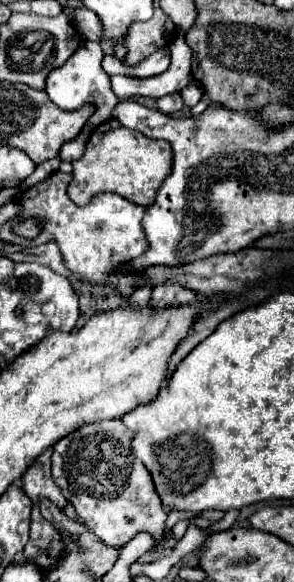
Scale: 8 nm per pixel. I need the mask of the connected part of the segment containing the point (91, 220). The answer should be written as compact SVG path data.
M54 171L42 183L22 191L18 199L22 207L20 213L36 213L42 219L48 219L46 229L42 229L42 233L36 237L36 247L54 241L62 251L64 265L72 273L80 275L92 285L104 285L110 281L110 277L114 277L118 265L128 263L146 251L146 239L142 233L144 207L134 205L116 193L98 193L88 205L78 207L66 195L68 183L68 173Z

